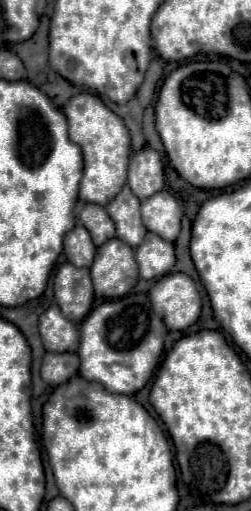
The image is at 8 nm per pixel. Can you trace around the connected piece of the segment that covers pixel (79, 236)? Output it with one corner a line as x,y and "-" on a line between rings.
78,224
72,232
68,232
68,236
64,236
64,254
68,262
90,268
94,260
94,252
96,248
88,236
88,230
82,224

